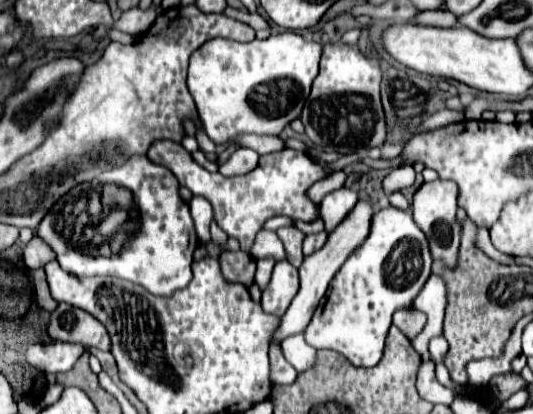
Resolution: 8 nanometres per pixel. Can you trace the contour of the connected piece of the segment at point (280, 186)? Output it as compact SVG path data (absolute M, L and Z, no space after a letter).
M158 140L148 150L148 158L154 164L166 166L182 186L186 186L196 196L206 196L206 200L214 208L216 224L232 238L240 242L240 250L250 252L256 234L262 230L264 222L282 214L302 214L302 220L312 222L316 218L316 208L310 202L306 190L320 178L326 176L326 170L314 162L308 154L298 150L282 150L266 154L262 164L258 164L252 172L244 176L226 178L220 172L208 172L198 166L190 152L184 150L182 144L172 140Z

